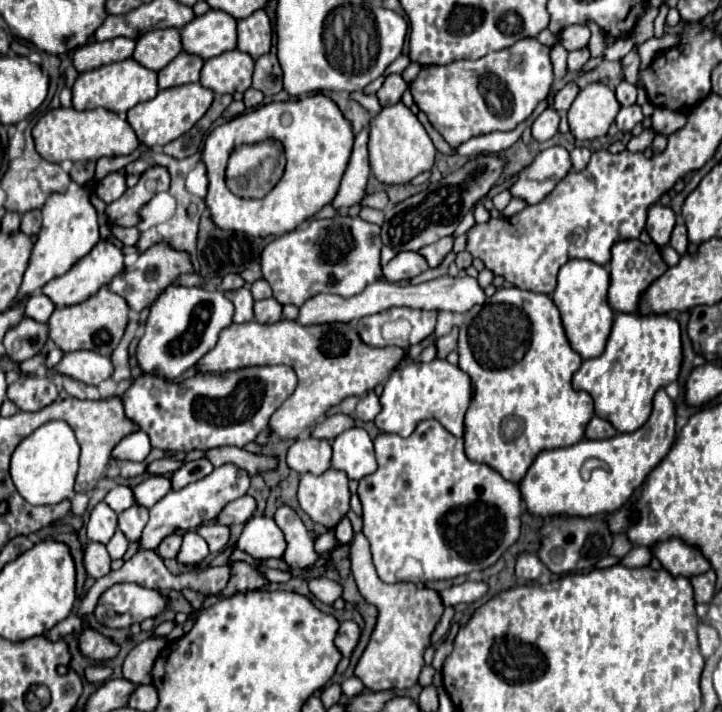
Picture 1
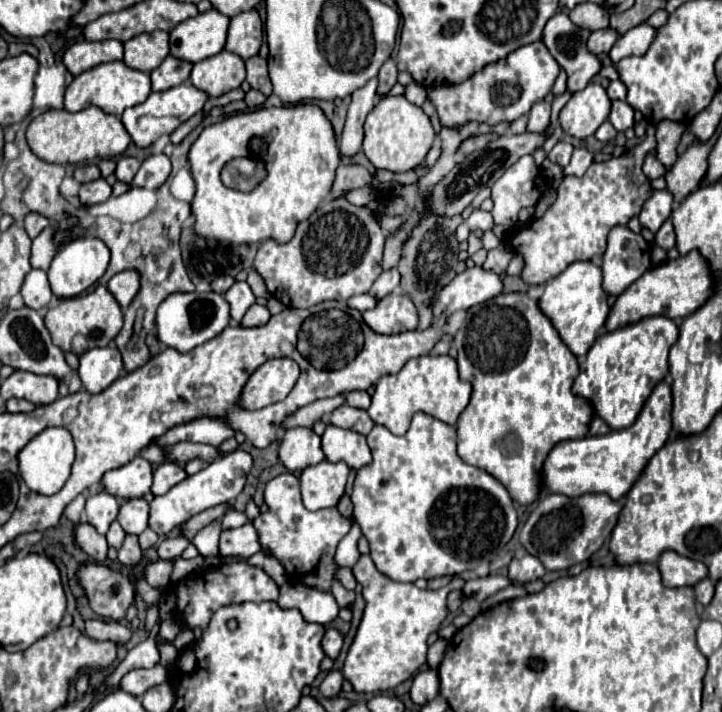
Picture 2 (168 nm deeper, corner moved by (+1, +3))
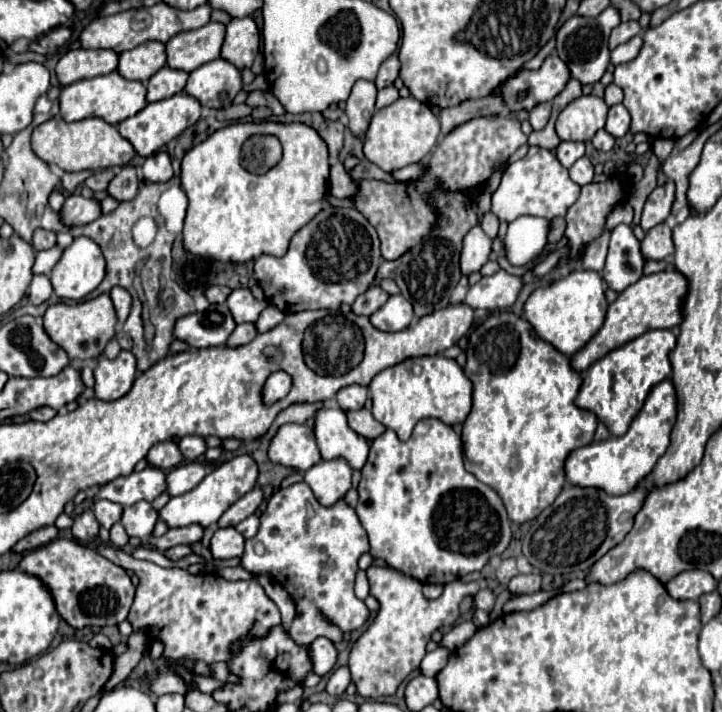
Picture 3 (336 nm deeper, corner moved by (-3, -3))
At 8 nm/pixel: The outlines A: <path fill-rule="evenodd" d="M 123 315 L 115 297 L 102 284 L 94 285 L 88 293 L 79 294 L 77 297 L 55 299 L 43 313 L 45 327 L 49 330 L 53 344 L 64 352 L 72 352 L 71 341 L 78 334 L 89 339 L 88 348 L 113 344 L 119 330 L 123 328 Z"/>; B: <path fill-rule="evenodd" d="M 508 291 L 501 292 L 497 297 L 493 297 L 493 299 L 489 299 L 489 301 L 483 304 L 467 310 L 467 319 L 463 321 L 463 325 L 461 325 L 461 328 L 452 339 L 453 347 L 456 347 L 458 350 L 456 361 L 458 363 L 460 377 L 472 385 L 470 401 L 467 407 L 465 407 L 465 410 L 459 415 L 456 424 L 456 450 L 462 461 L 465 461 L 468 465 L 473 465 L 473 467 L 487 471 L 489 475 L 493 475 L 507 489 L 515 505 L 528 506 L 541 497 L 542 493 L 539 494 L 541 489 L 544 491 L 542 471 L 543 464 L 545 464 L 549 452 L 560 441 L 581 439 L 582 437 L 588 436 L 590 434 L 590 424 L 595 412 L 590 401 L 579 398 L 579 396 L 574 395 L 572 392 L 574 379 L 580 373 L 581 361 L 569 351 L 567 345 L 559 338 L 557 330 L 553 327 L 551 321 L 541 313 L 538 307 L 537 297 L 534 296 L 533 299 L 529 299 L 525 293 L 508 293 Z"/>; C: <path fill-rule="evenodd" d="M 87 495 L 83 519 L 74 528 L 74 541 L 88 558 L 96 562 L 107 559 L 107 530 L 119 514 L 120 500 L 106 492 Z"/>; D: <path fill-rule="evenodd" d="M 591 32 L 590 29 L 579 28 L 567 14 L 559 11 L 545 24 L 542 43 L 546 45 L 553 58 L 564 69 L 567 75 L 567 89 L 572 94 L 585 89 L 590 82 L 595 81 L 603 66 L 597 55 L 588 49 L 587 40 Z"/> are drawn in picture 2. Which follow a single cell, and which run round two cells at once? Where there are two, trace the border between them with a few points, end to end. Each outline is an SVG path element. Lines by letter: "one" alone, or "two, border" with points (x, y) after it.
A: one
B: one
C: two, border (83, 519), (87, 520), (105, 536)
D: one

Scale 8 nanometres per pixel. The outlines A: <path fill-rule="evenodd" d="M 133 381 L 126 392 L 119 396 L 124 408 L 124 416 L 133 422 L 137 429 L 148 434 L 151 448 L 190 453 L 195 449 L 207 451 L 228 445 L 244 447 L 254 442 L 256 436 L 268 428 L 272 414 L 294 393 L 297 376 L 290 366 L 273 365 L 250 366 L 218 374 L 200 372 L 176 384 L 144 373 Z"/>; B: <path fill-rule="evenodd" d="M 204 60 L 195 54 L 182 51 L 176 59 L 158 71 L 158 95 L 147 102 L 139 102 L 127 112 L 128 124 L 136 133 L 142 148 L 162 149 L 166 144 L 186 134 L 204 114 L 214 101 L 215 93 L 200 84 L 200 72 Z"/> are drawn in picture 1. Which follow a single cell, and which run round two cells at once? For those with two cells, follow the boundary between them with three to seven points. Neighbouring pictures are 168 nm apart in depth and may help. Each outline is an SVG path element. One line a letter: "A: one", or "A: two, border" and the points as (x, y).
A: one
B: two, border (198, 81), (178, 85), (159, 89)

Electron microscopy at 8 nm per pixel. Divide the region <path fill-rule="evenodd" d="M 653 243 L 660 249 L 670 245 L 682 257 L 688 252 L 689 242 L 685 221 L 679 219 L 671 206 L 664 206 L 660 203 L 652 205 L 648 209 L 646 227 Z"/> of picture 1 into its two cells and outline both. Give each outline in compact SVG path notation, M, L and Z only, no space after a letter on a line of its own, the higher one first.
M657 203L648 209L645 229L650 234L653 243L656 243L660 249L669 245L669 237L672 237L672 231L678 219L679 216L674 213L671 206Z
M678 219L672 231L672 237L669 237L669 245L682 257L688 252L690 243L687 229L685 228L685 221Z

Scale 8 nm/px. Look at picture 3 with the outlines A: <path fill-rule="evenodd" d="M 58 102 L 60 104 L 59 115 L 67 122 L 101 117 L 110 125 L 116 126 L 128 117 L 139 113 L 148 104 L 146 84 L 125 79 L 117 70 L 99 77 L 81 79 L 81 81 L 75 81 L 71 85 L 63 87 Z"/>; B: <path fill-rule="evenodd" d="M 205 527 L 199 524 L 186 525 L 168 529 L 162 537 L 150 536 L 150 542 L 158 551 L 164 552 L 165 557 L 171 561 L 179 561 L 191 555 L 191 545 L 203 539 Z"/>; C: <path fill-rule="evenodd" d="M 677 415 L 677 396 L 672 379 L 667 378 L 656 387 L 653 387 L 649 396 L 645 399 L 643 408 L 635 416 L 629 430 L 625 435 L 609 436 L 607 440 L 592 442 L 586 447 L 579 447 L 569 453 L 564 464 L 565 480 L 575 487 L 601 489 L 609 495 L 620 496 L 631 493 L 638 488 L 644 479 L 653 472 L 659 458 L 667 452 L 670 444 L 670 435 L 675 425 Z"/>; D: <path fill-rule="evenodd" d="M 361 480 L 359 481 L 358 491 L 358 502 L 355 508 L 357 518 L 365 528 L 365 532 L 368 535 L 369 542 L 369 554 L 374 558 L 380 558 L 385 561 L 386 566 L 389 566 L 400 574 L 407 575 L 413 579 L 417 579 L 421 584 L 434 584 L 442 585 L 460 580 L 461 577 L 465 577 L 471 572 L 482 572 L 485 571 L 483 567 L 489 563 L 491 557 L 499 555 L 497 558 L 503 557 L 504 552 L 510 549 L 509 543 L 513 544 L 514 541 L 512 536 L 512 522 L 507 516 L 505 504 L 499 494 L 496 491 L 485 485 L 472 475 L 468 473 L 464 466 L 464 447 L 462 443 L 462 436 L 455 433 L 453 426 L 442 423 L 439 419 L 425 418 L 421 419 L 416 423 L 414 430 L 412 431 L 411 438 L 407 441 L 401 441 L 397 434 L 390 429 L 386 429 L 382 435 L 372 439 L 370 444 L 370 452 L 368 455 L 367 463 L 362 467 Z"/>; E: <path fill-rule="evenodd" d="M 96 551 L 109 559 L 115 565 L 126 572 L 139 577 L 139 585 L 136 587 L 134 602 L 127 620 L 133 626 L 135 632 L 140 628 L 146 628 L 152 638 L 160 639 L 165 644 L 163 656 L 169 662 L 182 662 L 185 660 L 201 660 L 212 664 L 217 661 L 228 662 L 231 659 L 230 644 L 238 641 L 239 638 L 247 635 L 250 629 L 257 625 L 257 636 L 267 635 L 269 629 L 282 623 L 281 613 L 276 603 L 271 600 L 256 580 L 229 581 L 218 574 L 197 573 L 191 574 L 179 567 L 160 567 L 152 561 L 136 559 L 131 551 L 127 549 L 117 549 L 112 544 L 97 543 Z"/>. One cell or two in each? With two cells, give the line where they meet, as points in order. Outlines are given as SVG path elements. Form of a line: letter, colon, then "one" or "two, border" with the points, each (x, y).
A: one
B: two, border (190, 546), (188, 544), (177, 544), (163, 551)
C: one
D: one
E: one

